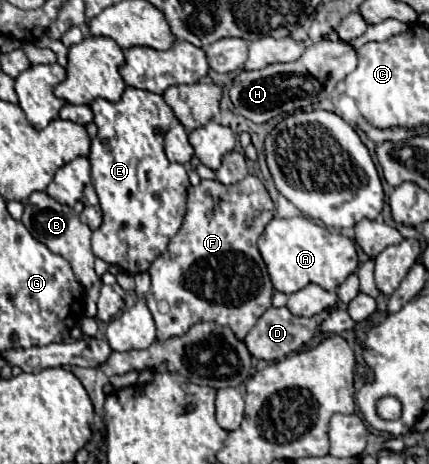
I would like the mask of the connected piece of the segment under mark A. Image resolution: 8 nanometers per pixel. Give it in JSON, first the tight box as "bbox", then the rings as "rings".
{"bbox":[259,218,359,294],"rings":[[[273,218],[259,238],[259,252],[267,266],[273,288],[285,294],[293,294],[311,282],[335,292],[359,266],[355,242],[313,222],[311,218]]]}

